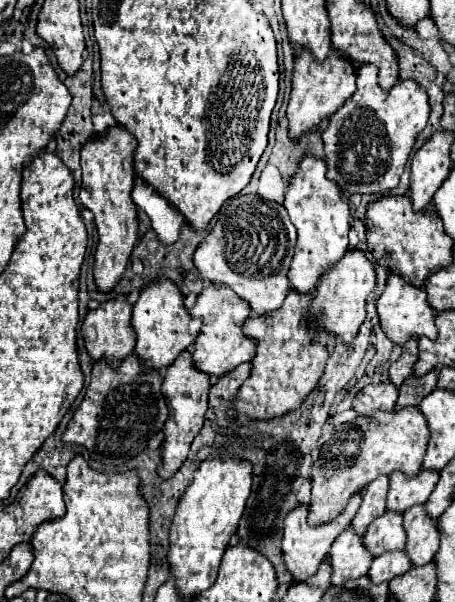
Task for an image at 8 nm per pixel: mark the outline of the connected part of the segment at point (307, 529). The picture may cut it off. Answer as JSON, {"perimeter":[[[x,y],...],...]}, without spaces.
{"perimeter":[[[354,493],[354,495],[350,497],[346,509],[344,509],[334,521],[324,523],[324,525],[314,525],[314,527],[308,525],[308,521],[306,521],[306,517],[308,517],[308,505],[298,505],[298,507],[294,507],[294,509],[286,515],[286,519],[284,519],[282,553],[284,553],[284,561],[286,561],[288,571],[294,575],[296,581],[308,579],[308,577],[312,577],[312,575],[316,573],[318,565],[320,565],[320,563],[324,561],[324,557],[328,555],[334,539],[340,535],[340,531],[344,531],[344,529],[352,523],[352,519],[354,519],[360,503],[362,503],[362,493]]]}

